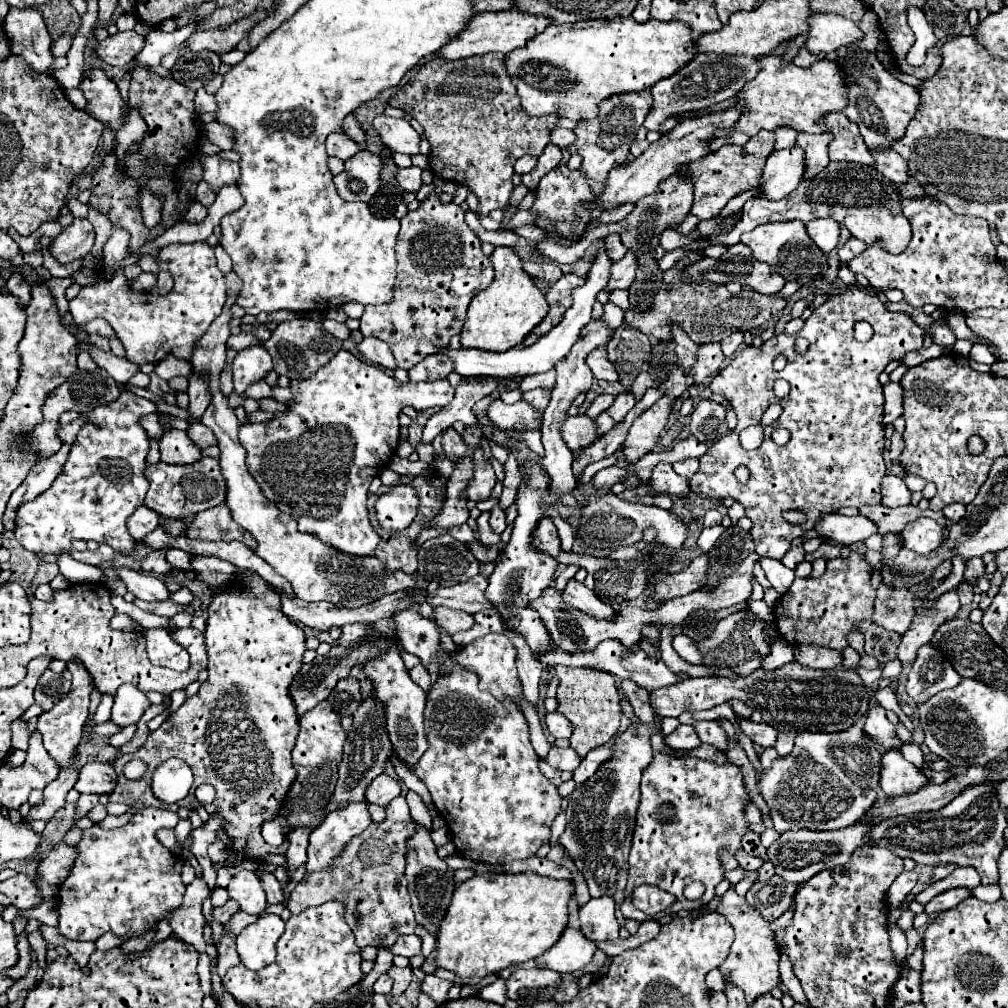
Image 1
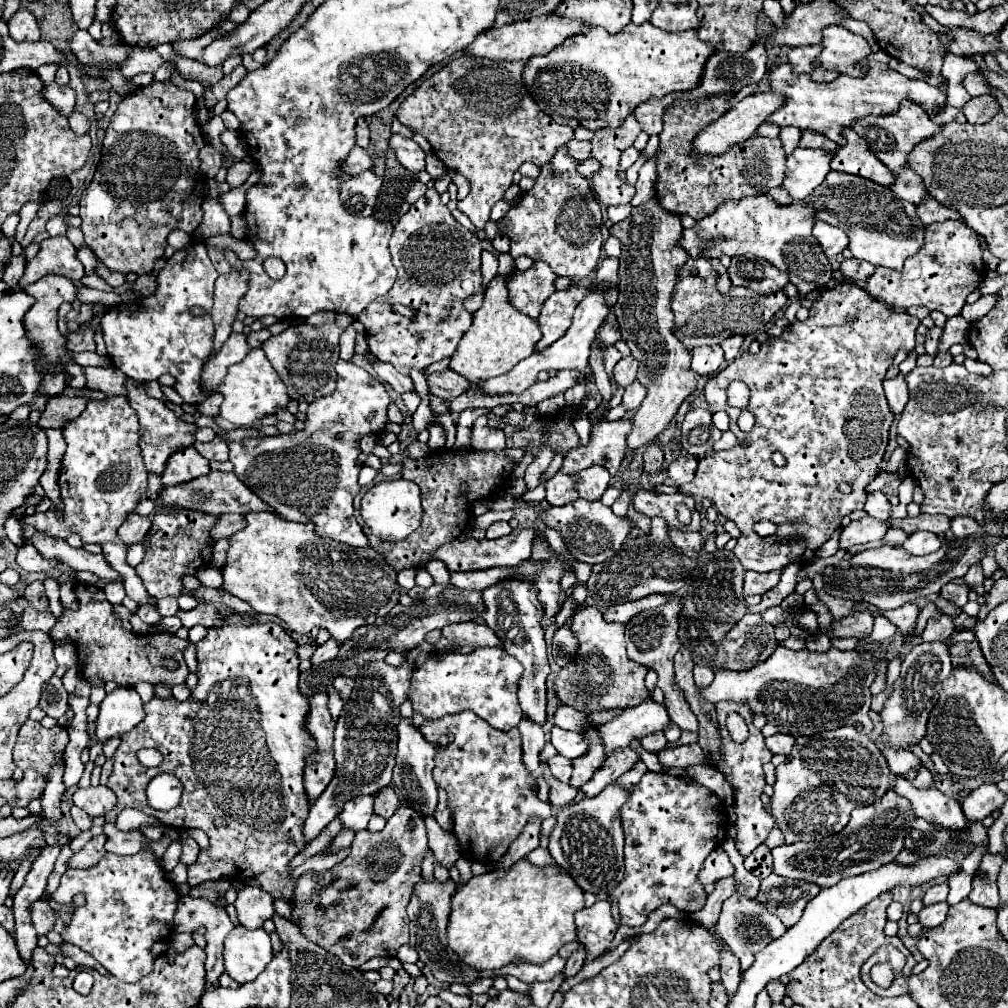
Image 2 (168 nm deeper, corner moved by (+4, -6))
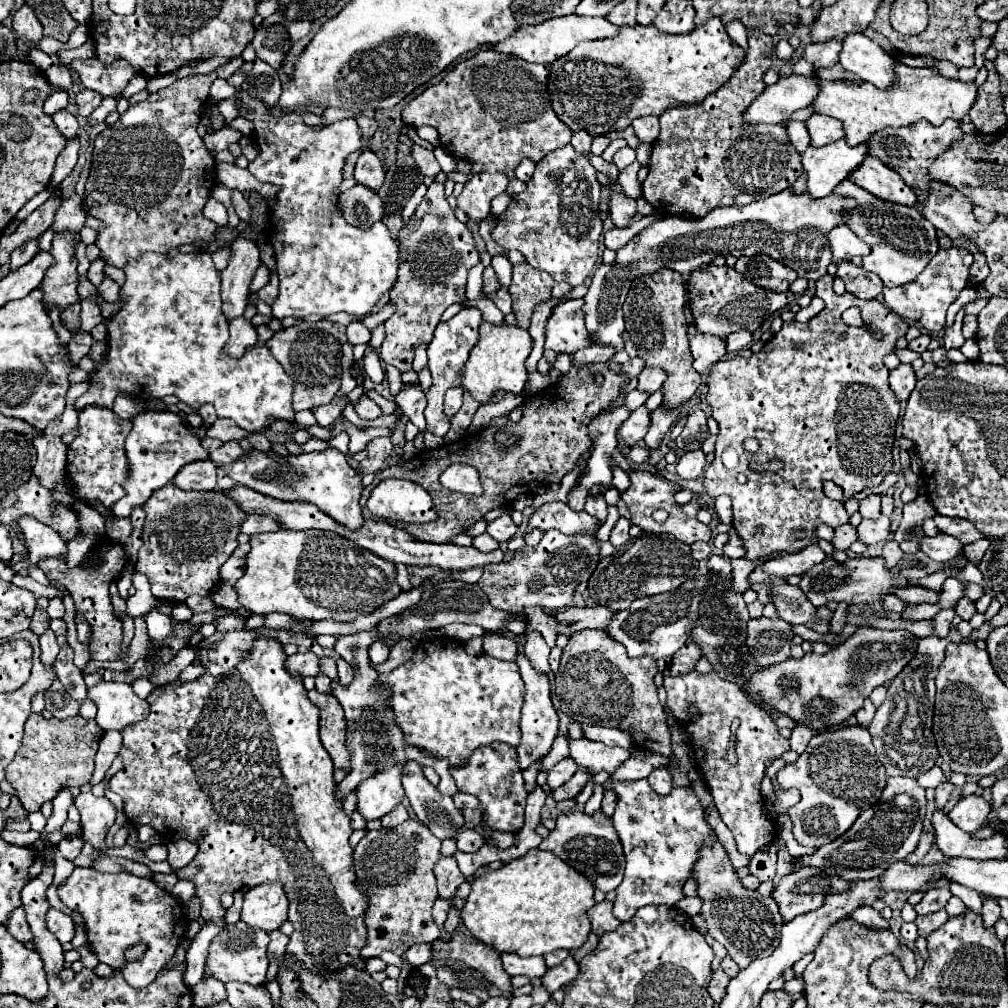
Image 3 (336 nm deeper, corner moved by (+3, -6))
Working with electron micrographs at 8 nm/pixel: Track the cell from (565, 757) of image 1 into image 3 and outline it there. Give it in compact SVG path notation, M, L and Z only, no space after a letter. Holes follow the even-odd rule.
M565 757L563 761L559 761L557 765L553 765L553 767L549 769L549 773L547 773L547 785L549 785L551 789L557 789L559 785L567 783L577 769L579 769L579 765L577 765L571 757Z

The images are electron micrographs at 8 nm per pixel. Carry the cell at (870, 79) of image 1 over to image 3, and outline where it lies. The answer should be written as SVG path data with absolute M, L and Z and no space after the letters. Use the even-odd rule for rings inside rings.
M947 119L943 125L935 127L927 121L919 121L913 123L911 127L899 127L899 129L883 129L879 131L879 135L875 135L875 139L871 139L869 147L871 147L871 155L879 157L889 169L897 171L901 175L901 179L911 187L911 189L919 189L919 191L927 191L929 183L933 181L929 175L929 165L947 149L951 149L953 143L963 139L963 131L959 121L955 119Z

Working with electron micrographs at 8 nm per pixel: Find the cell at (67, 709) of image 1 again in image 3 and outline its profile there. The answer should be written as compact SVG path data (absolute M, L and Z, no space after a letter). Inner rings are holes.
M52 619L50 621L49 627L56 634L57 643L59 643L59 645L63 645L63 643L67 643L67 637L65 637L67 633L67 626L63 619Z

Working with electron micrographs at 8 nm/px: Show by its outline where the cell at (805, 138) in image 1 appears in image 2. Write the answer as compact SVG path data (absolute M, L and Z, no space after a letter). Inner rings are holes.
M802 131L802 137L800 137L800 147L816 147L816 149L824 149L824 151L832 151L836 149L838 145L830 139L826 139L824 135L818 135L814 131Z

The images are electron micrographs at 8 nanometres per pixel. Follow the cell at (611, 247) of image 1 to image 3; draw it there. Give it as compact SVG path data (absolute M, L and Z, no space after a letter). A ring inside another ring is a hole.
M611 229L611 231L605 233L603 243L605 243L607 249L617 251L623 243L627 243L629 239L633 239L633 235L635 235L635 231L629 231L629 229Z

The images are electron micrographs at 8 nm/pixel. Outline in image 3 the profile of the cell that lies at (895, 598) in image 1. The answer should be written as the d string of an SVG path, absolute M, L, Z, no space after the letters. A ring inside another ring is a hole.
M787 583L771 585L769 595L773 597L773 605L783 621L791 625L805 625L817 633L829 631L829 623L815 615L815 607L811 607L811 603L799 591L799 587L793 587Z

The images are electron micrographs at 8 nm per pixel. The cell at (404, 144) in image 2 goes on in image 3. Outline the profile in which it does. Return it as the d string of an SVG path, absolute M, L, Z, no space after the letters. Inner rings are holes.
M413 145L413 159L419 165L421 173L427 175L427 177L431 177L431 179L435 179L437 173L441 171L441 167L439 167L433 151L427 151L427 149L419 147L419 145Z

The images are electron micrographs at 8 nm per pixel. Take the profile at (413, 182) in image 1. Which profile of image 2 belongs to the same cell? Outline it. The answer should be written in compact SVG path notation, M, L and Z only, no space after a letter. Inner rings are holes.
M416 181L412 187L410 187L410 191L408 191L405 201L412 205L414 204L424 193L426 192L427 187L424 183L420 181Z

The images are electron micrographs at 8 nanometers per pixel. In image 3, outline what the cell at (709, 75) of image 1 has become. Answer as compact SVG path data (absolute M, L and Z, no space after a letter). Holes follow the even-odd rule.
M655 115L639 117L639 119L635 119L633 127L635 127L637 137L643 143L653 143L657 139L657 135L659 135L659 117L655 117Z

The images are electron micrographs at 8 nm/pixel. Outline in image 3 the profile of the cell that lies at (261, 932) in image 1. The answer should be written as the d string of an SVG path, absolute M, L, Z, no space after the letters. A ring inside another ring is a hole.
M243 921L225 925L221 929L221 933L217 933L209 945L203 979L213 977L213 979L219 979L221 983L241 981L241 983L249 983L249 985L261 985L265 981L265 973L269 967L267 945L269 945L269 935L261 929L249 927Z

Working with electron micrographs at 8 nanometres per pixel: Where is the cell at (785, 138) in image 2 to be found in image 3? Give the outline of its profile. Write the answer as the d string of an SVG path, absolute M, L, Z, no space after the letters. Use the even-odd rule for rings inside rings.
M789 121L787 123L787 133L789 133L789 139L791 139L791 143L795 145L795 149L799 153L803 153L809 147L809 133L807 133L805 123L801 123L801 121Z

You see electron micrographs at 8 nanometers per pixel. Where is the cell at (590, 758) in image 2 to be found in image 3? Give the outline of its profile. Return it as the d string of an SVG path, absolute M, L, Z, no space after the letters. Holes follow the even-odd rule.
M579 769L565 785L557 787L557 789L551 793L551 797L553 797L557 803L563 801L563 799L573 799L573 797L579 795L579 791L585 787L587 781L589 781L589 775L587 775L583 769Z

